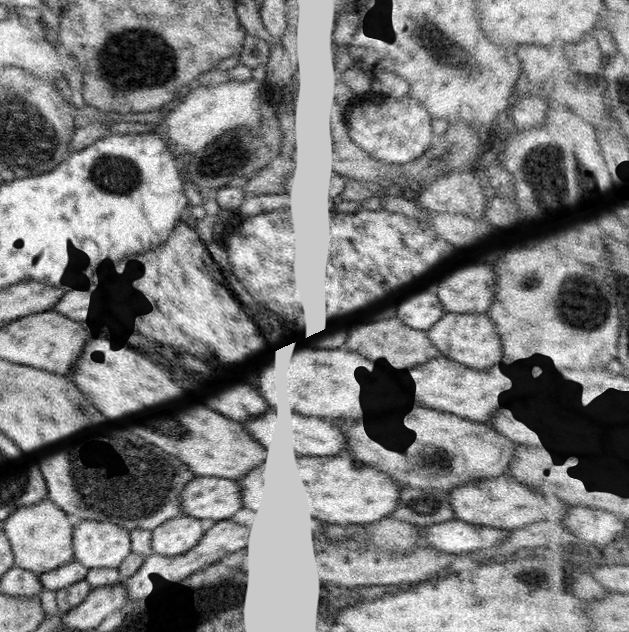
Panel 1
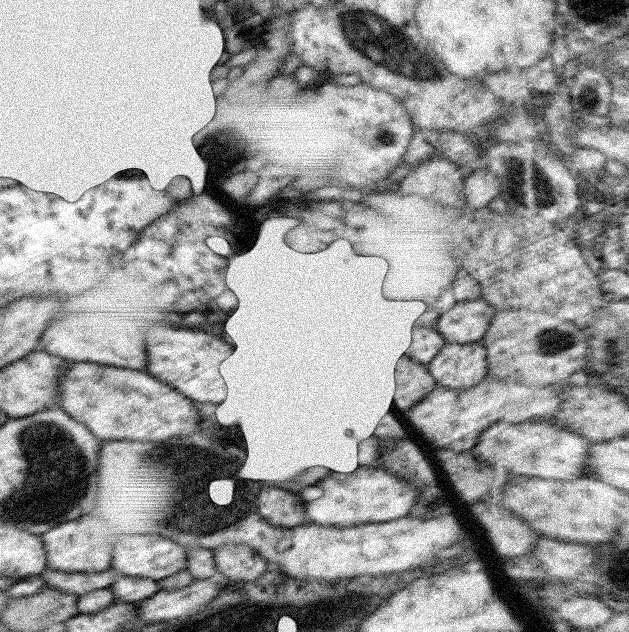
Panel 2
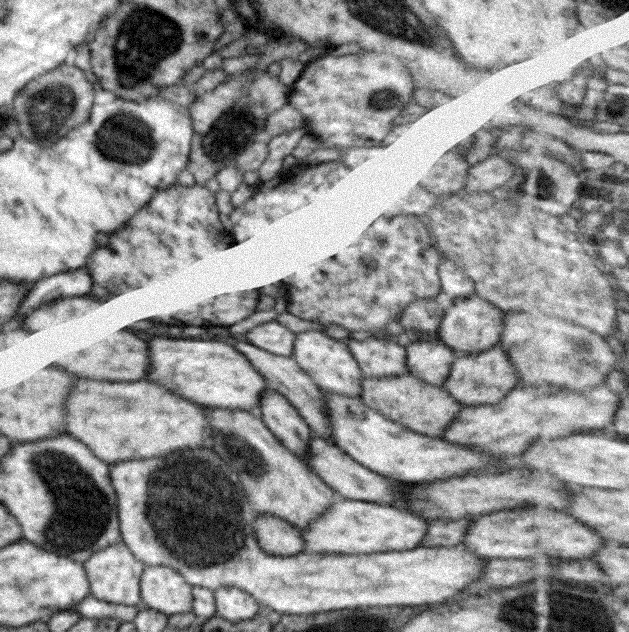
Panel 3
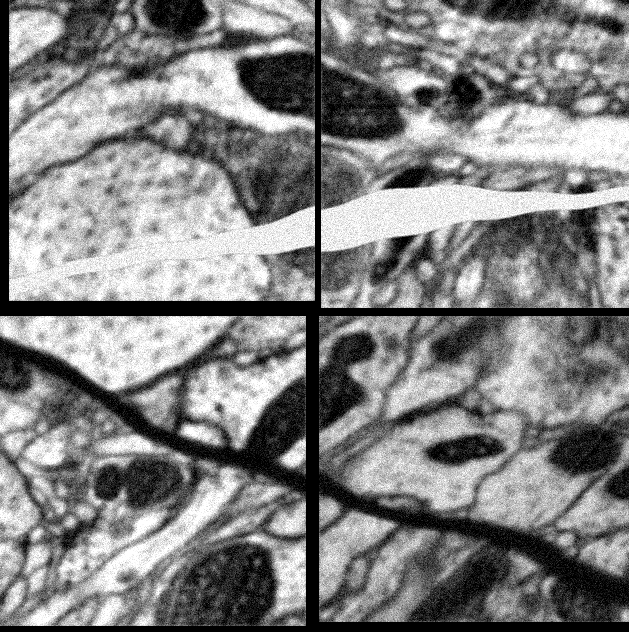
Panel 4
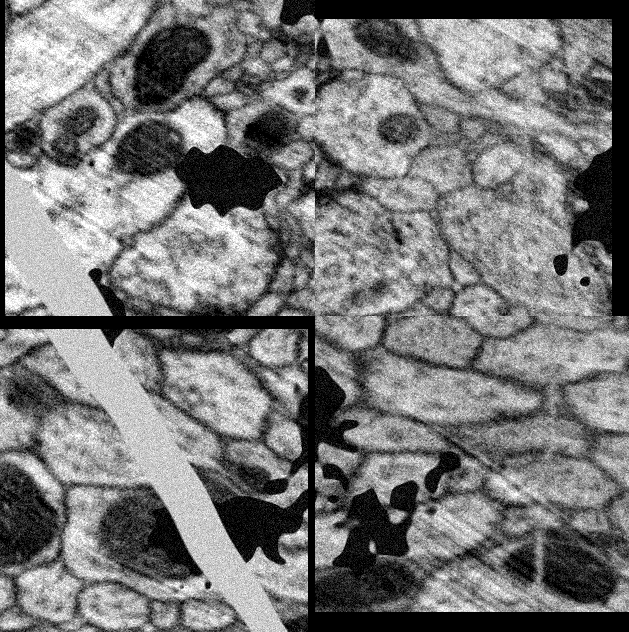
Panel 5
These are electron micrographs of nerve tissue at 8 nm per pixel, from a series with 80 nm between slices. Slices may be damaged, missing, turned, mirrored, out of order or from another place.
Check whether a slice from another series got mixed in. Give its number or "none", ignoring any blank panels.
4

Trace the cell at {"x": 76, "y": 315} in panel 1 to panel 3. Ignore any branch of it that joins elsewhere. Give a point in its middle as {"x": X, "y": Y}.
{"x": 75, "y": 283}

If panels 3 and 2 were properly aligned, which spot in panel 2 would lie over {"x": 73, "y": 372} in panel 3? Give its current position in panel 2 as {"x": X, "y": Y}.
{"x": 87, "y": 358}

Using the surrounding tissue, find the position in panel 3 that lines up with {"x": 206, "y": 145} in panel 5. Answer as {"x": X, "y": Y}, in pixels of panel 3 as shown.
{"x": 174, "y": 142}

